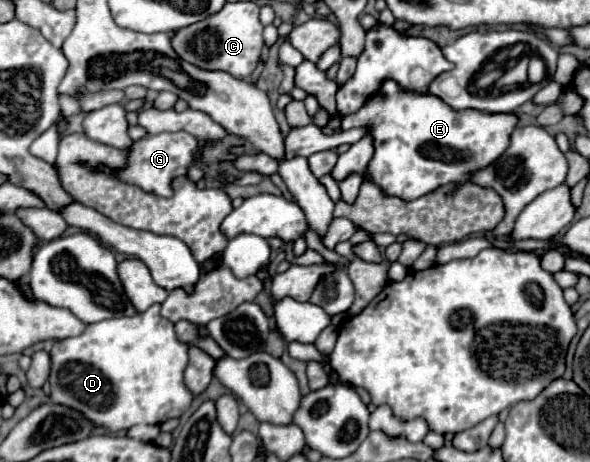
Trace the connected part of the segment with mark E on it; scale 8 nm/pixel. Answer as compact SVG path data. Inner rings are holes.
M301 62L295 68L295 86L303 88L309 94L315 94L319 106L329 112L331 118L341 120L341 130L367 126L369 134L375 138L375 154L367 166L367 176L383 188L385 194L399 196L403 200L415 200L443 184L457 182L463 184L469 180L469 174L489 166L495 162L509 146L509 136L517 124L517 118L513 114L487 114L479 110L451 110L445 102L441 102L437 96L431 94L415 94L415 92L403 92L393 80L383 82L383 88L379 94L375 94L361 110L355 114L341 116L335 108L335 92L338 90L336 82L327 80L325 72L317 70L313 62Z

